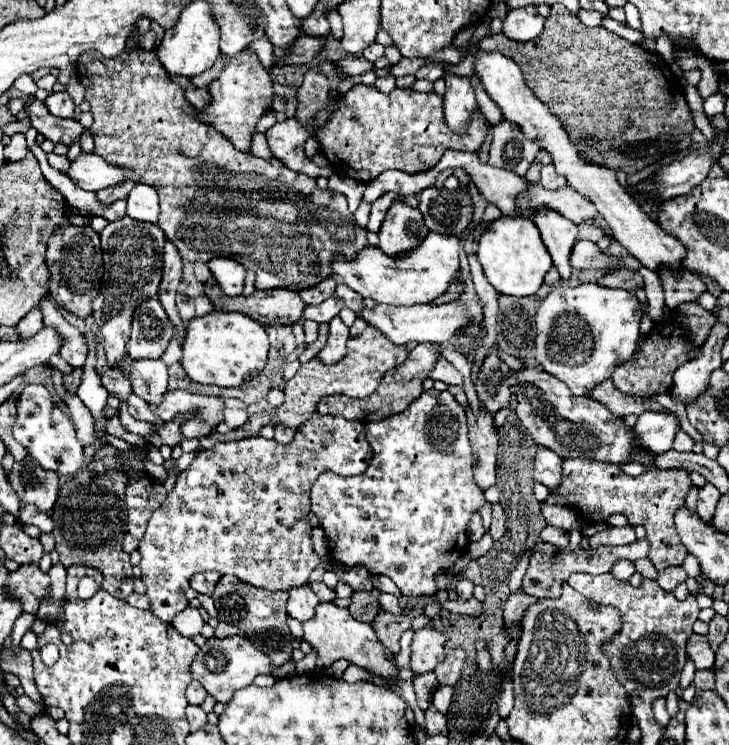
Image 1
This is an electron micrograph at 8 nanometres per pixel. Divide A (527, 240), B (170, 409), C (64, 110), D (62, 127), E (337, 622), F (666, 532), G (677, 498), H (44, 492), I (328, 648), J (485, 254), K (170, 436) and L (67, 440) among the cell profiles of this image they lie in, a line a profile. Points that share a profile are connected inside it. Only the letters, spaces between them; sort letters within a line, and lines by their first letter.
A J
B
C
D
E I
F G
H
K
L

